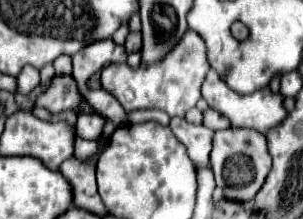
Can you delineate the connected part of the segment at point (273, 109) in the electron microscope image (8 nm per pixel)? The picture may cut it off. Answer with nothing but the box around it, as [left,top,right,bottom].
[202,71,286,133]

